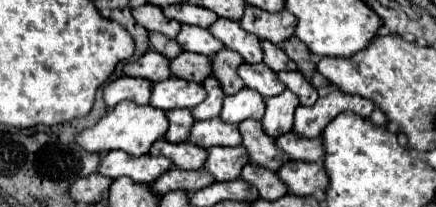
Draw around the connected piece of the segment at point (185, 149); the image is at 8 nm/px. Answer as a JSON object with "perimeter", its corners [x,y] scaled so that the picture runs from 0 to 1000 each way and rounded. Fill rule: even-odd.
{"perimeter":[[[374,671],[356,681],[342,720],[342,749],[369,749],[369,758],[388,758],[397,807],[406,816],[424,816],[424,826],[443,826],[443,816],[461,816],[466,778],[470,778],[470,720],[452,710],[443,691],[383,691]]]}

